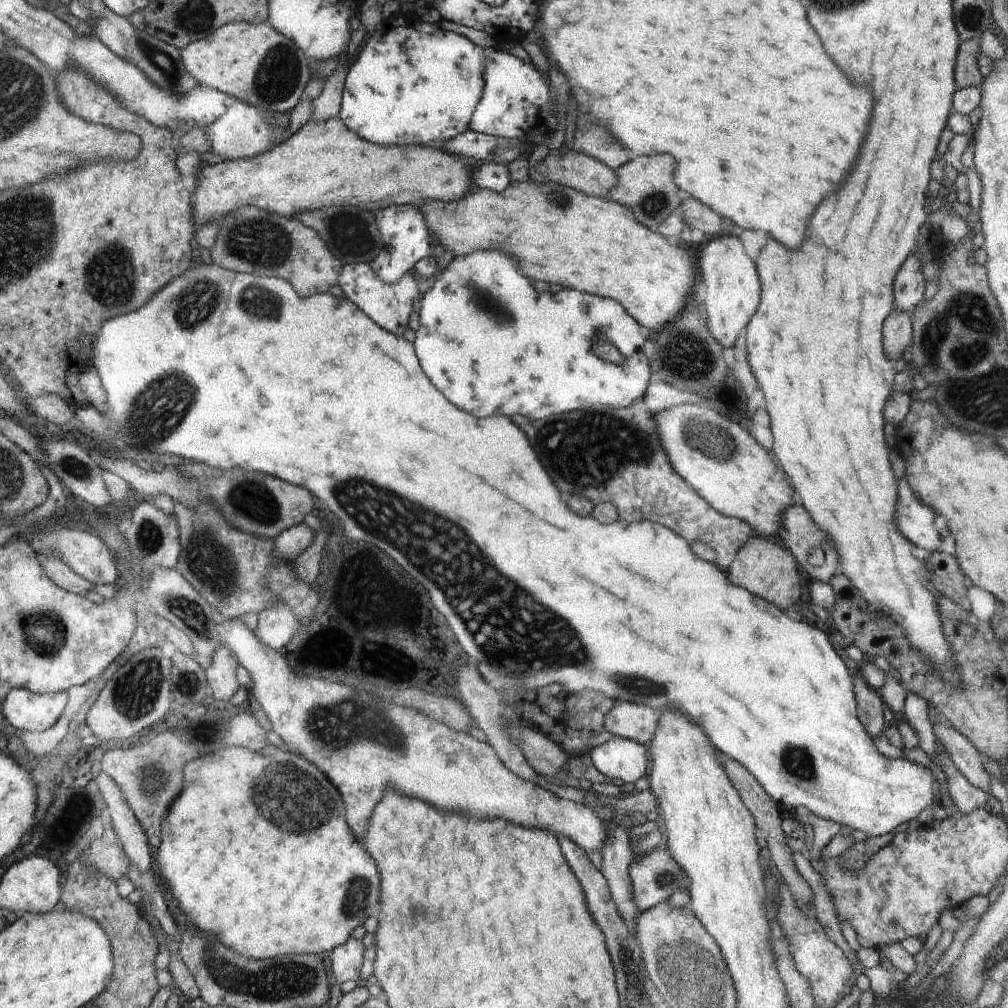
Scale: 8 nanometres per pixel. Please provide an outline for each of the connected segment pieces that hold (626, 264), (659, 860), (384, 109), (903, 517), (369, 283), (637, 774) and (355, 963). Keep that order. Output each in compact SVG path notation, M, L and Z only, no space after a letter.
M535 181L528 182L511 182L508 184L508 188L504 192L500 192L500 196L496 192L492 192L487 189L482 189L476 184L472 185L471 192L466 192L464 196L461 196L459 200L451 202L426 200L420 202L422 206L418 208L422 212L422 216L426 218L426 226L428 226L428 232L435 241L437 252L443 252L448 250L452 252L455 258L458 256L468 256L472 252L478 252L478 250L500 250L508 256L516 256L516 260L522 262L522 268L524 268L524 274L528 278L534 278L534 280L544 280L544 282L550 282L550 284L558 284L558 286L564 286L564 288L576 288L576 290L582 290L582 292L590 292L590 294L596 294L596 296L602 296L602 298L614 298L616 302L620 302L624 306L624 310L638 322L641 326L646 326L650 330L660 330L664 328L664 324L672 324L676 320L676 316L680 316L684 312L684 308L687 307L688 300L693 297L693 289L697 287L696 279L699 278L699 268L694 270L694 263L698 263L698 260L692 258L685 248L682 248L677 244L668 244L668 240L660 234L654 234L650 232L648 228L644 228L642 224L638 224L634 218L632 218L632 210L617 204L616 202L603 200L584 194L574 188L566 187L558 183Z
M667 850L642 854L630 864L630 884L633 885L634 902L640 912L645 912L662 902L669 901L679 889L688 890L688 874Z
M401 14L384 20L370 37L349 69L342 92L339 120L357 136L378 146L402 144L441 145L464 132L484 90L484 50L465 38L432 26L430 34L421 34Z
M906 478L900 480L898 490L900 498L896 502L896 528L900 528L900 534L916 547L931 552L940 551L942 538L934 524L936 512L914 497L912 488L906 484Z
M427 257L420 260L408 274L402 276L393 286L388 286L372 272L368 263L344 264L338 276L338 284L344 292L344 297L356 304L360 311L363 311L372 322L376 322L380 328L387 332L392 332L396 336L403 337L404 332L409 328L408 320L411 316L414 298L418 296L418 284L421 279L428 279L437 272L436 257Z
M614 737L593 748L589 756L598 772L621 784L635 784L648 775L650 768L646 748L623 737Z
M353 937L341 946L334 948L330 955L332 975L339 984L344 982L361 982L361 967L365 947L363 942Z

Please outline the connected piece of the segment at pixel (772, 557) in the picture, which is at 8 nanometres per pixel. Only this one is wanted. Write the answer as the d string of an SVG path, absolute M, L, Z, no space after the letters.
M756 535L740 548L726 573L730 583L787 612L799 606L801 585L798 568L799 563L781 543Z

